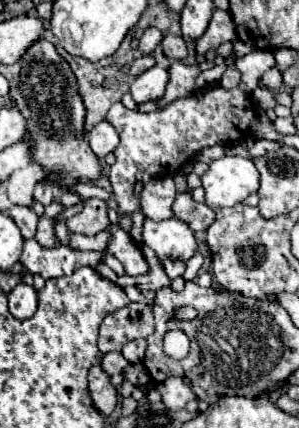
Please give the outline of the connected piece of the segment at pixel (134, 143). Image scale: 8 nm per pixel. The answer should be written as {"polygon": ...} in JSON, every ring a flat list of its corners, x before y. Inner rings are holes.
{"polygon":[[253,51,241,59,237,59,235,67,241,71,241,83,235,89,203,89,195,91,189,97,177,99,163,111,139,113,129,111,121,103,113,103,107,111,107,121,119,131,121,143,113,151,117,161,109,167,109,179,119,203,119,213,133,215,139,207,139,195,151,177,159,177,163,173,175,175,183,163,195,159,195,155,203,147,211,145,233,145,239,141,239,129,247,131,255,111,251,105,251,93,255,89,255,75,263,75,267,69,275,65,275,57,271,51]]}

